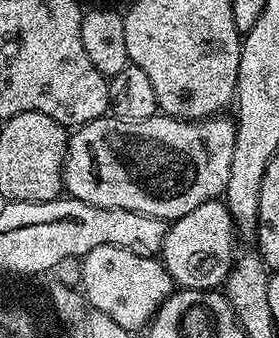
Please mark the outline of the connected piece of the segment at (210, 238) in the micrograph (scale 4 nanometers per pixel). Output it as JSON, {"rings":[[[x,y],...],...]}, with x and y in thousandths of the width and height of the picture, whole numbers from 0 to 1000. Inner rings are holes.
{"rings":[[[763,589],[606,663],[573,763],[595,784],[609,828],[642,852],[674,861],[781,855],[806,840],[839,790],[839,707],[846,675],[824,621],[806,598]]]}

